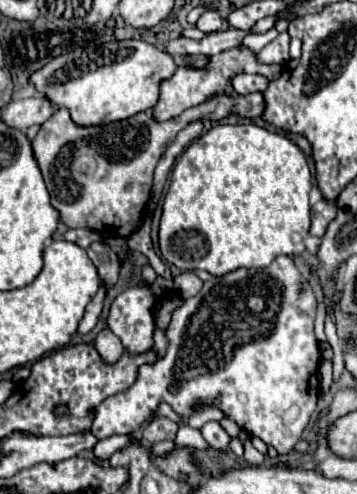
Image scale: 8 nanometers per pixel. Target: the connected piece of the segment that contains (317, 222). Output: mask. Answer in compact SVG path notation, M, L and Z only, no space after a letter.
M318 201L314 207L312 207L312 227L310 227L310 235L314 237L322 237L328 223L336 217L336 207L330 205L328 201Z

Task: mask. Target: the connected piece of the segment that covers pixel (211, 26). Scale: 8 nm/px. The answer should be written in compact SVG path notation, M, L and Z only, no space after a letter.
M206 11L206 13L202 13L202 17L196 21L196 27L198 27L200 31L204 31L204 33L216 33L216 31L222 29L222 23L224 23L224 19L220 17L220 13L216 13L216 11Z

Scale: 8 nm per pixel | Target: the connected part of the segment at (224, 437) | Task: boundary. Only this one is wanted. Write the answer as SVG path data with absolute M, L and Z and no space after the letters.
M210 421L206 423L202 429L202 437L206 439L206 443L216 449L216 451L226 451L230 445L230 435L220 427L218 421Z

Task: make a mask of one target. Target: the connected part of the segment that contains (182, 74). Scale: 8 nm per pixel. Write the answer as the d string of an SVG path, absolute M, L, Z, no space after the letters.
M240 45L240 47L234 47L234 49L228 49L228 51L222 51L218 55L212 57L210 61L210 69L206 71L198 71L198 69L178 69L170 79L166 79L160 87L160 99L152 111L152 117L154 121L168 121L172 117L178 117L182 115L186 109L194 107L194 105L200 105L204 103L206 99L210 99L212 95L216 93L222 93L224 85L238 73L260 73L260 75L266 75L270 81L278 79L280 77L280 71L282 67L272 63L272 65L266 65L266 63L260 63L258 61L258 55L254 51L250 51L248 47Z

